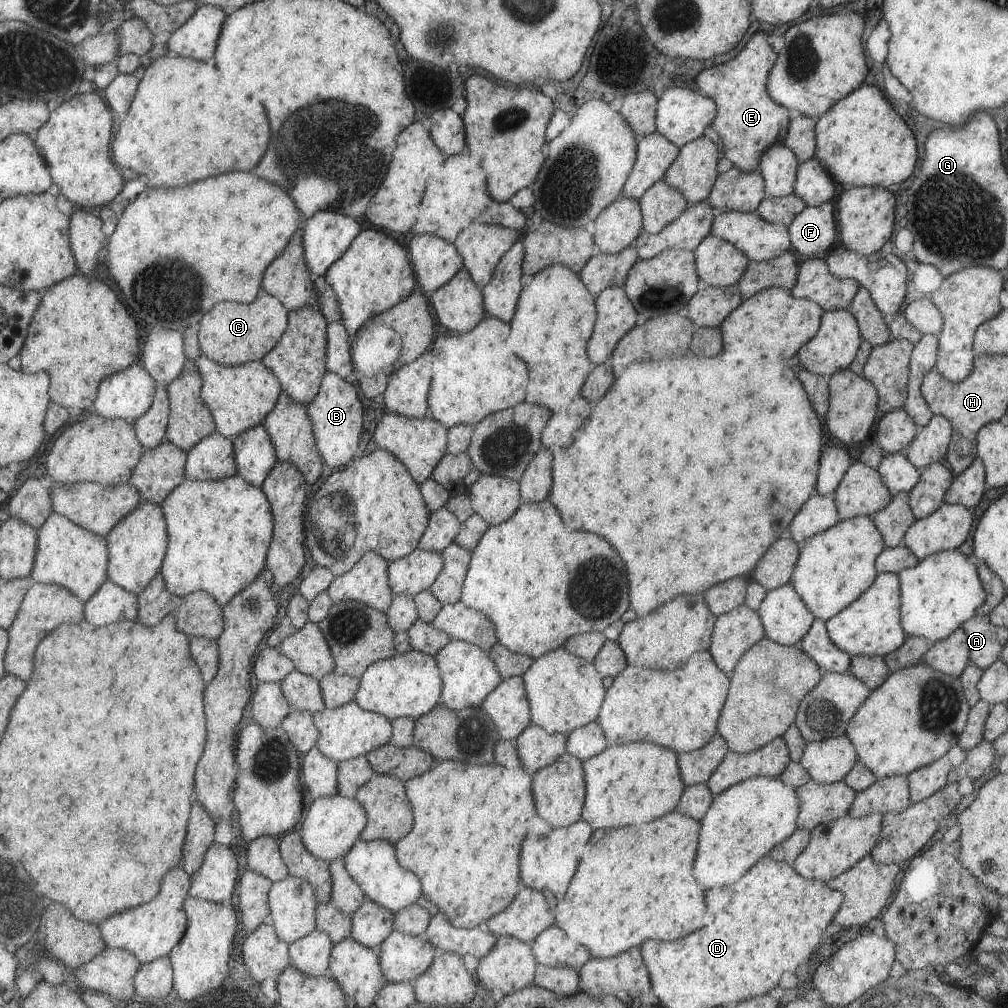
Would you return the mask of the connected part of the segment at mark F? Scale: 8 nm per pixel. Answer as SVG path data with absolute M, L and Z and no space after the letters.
M831 202L803 208L786 227L791 250L812 258L831 248L837 234L833 210Z

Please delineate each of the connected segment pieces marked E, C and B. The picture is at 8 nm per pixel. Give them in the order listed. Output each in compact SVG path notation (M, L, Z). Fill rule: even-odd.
M763 31L753 33L740 51L728 56L728 61L718 66L703 69L697 80L698 92L711 97L716 106L716 115L710 126L718 134L724 150L724 157L743 172L757 171L760 156L772 144L783 142L788 129L788 108L773 102L766 91L766 78L776 61L776 53L765 41L767 35Z
M264 288L260 290L259 298L251 304L220 302L201 319L199 340L202 352L225 366L263 360L277 346L277 341L287 328L287 322L288 311L285 306Z
M325 372L319 392L307 405L308 414L313 422L314 442L325 461L325 466L340 468L355 457L357 442L361 436L363 410L355 386L347 383L334 372Z

